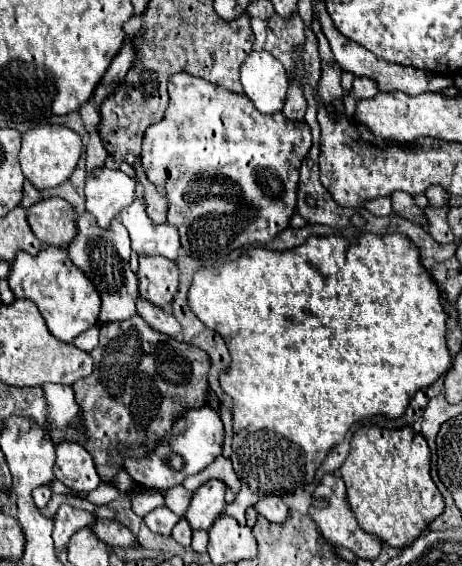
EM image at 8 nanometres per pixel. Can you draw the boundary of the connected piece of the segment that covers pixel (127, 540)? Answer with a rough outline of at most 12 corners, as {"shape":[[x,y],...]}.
{"shape":[[96,519],[90,527],[108,547],[136,545],[118,521]]}

